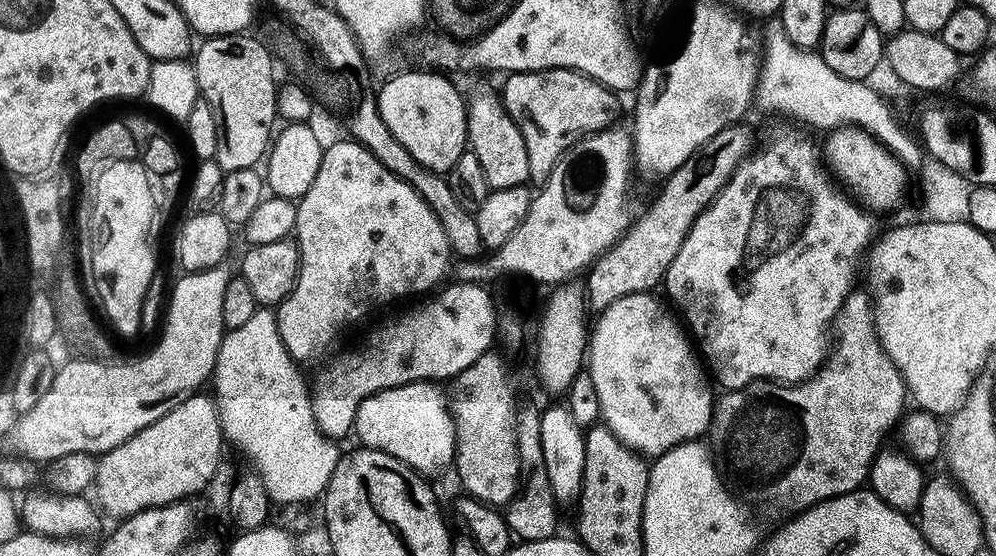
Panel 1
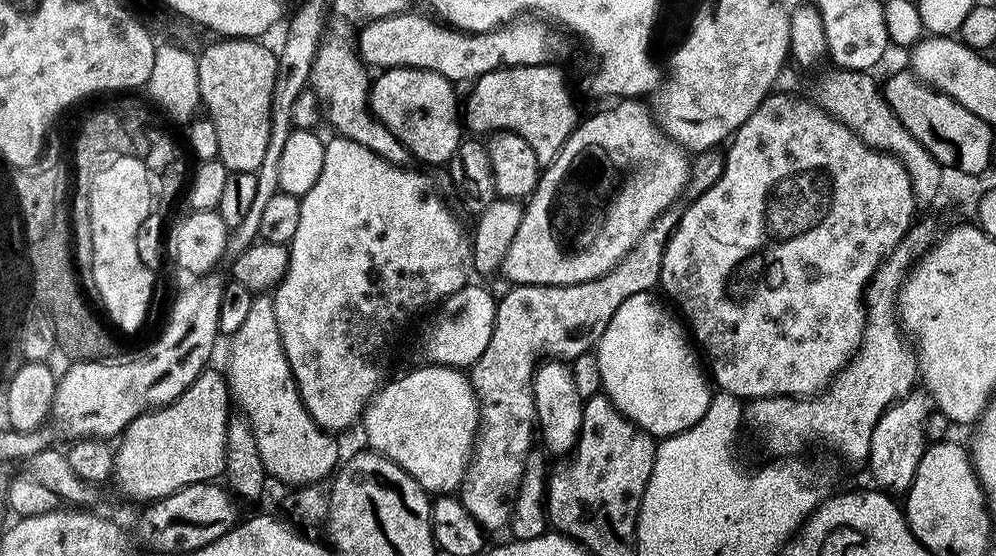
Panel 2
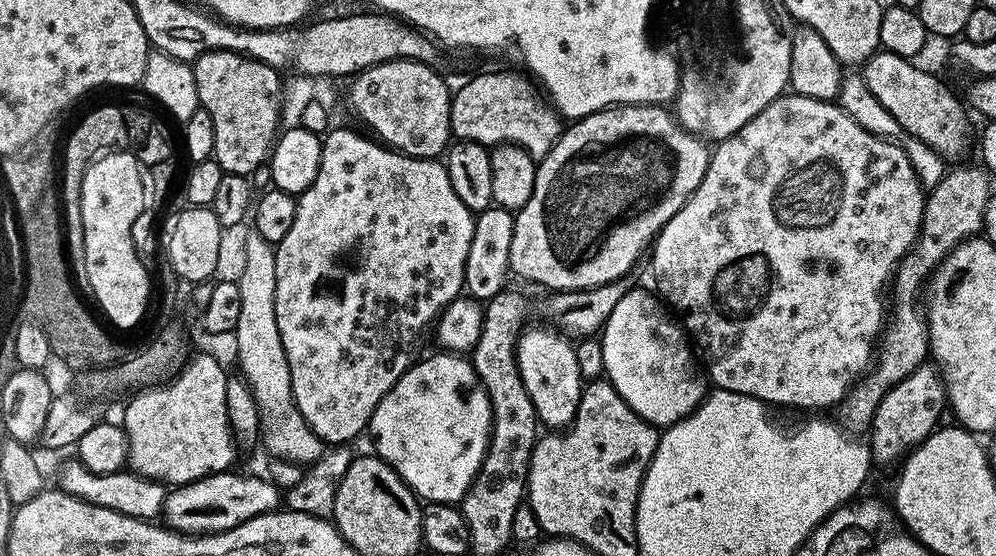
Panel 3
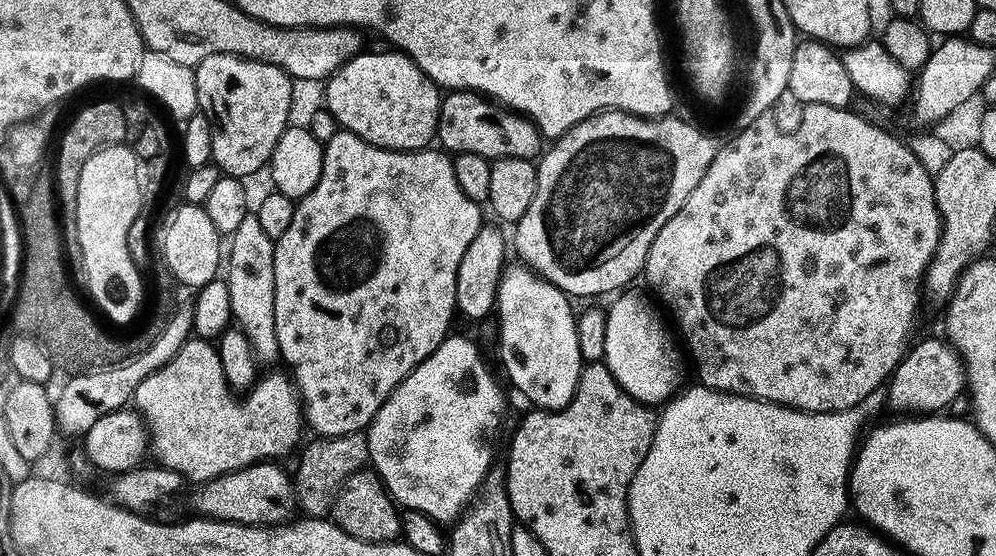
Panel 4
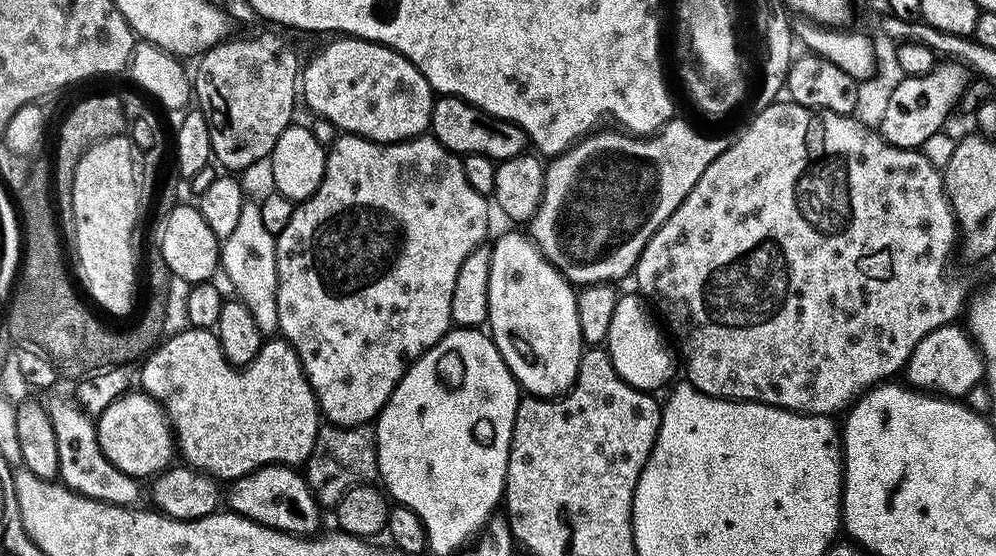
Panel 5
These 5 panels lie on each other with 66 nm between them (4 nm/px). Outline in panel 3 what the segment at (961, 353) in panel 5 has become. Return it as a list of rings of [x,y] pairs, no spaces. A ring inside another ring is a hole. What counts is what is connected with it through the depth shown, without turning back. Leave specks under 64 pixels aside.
[[[928,362],[916,367],[900,383],[896,383],[878,402],[876,413],[870,425],[872,440],[870,447],[873,461],[877,465],[892,460],[896,455],[907,453],[920,444],[937,427],[936,419],[940,411],[945,411],[947,392],[944,389],[943,377]]]

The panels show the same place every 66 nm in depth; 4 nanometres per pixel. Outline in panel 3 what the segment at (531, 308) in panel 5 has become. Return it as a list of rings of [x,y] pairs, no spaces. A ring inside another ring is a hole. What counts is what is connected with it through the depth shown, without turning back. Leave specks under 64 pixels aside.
[[[549,328],[525,329],[516,344],[516,366],[530,402],[534,402],[537,421],[548,430],[564,430],[576,416],[583,392],[583,379],[578,370],[575,345],[563,333]]]

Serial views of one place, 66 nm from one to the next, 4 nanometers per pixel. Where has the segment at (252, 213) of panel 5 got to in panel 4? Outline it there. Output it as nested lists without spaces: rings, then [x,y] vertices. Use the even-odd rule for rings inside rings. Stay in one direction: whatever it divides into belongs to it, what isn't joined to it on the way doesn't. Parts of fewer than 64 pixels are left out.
[[[249,214],[242,218],[238,230],[230,234],[232,245],[226,248],[226,279],[230,290],[230,306],[232,307],[232,319],[246,334],[250,342],[252,352],[256,355],[257,361],[280,360],[280,347],[278,346],[278,334],[274,334],[274,241],[265,234],[258,218]]]

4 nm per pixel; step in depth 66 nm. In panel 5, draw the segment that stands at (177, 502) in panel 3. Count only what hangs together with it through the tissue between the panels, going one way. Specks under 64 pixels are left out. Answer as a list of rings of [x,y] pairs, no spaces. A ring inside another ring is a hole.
[[[268,465],[233,481],[226,502],[231,511],[268,528],[298,536],[315,535],[321,528],[321,507],[305,477],[289,465]],[[298,472],[298,473],[297,473]]]

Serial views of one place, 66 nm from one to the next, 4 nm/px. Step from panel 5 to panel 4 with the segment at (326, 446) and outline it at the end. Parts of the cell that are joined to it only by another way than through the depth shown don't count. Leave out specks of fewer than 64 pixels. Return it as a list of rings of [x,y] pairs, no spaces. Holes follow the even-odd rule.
[[[361,433],[319,437],[308,446],[306,444],[301,454],[298,468],[294,471],[299,509],[311,519],[327,519],[335,511],[336,500],[346,481],[367,465],[368,439]]]

